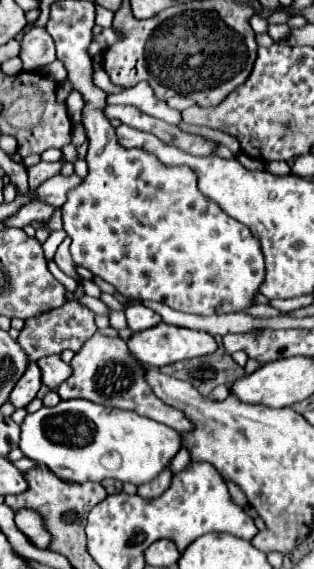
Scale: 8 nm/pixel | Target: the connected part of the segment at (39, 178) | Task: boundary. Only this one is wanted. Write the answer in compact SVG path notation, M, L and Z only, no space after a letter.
M64 160L54 163L41 161L38 164L29 167L27 171L30 190L35 192L39 185L41 185L45 180L59 174L65 163Z

